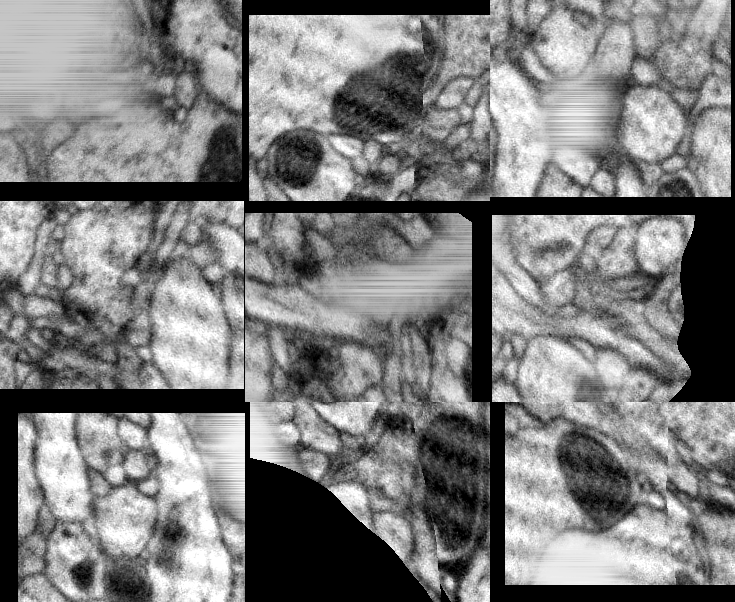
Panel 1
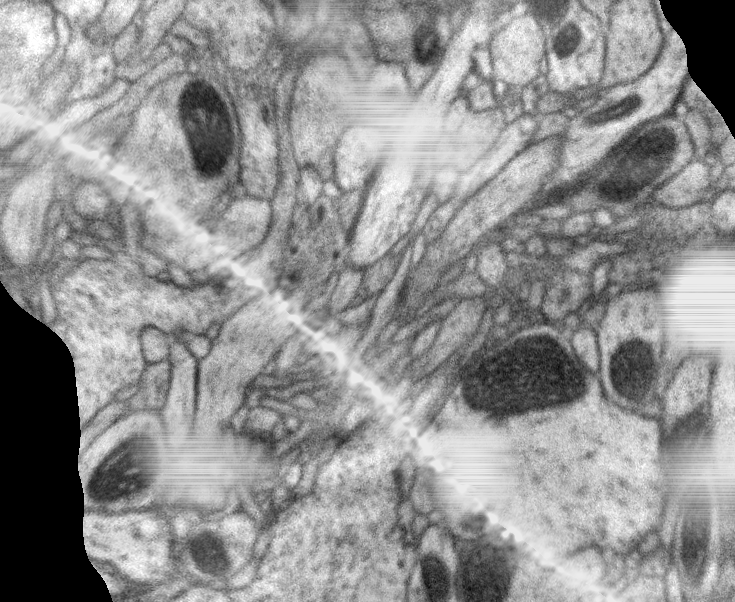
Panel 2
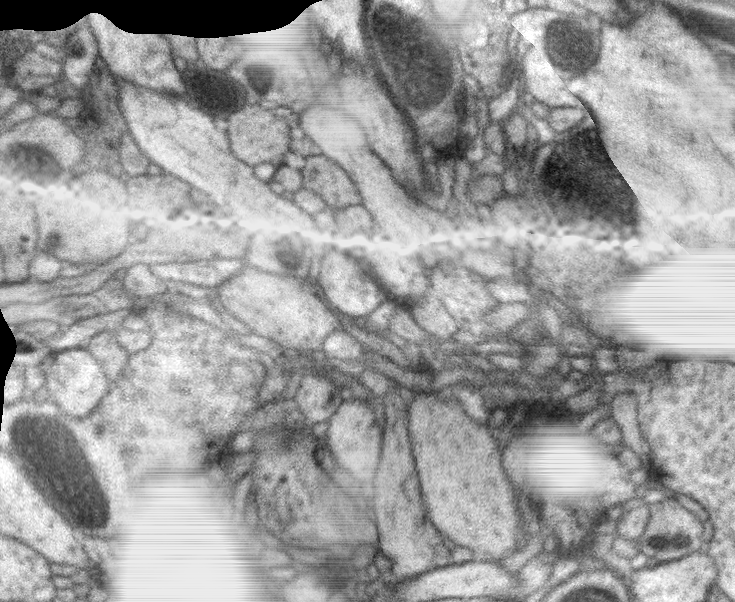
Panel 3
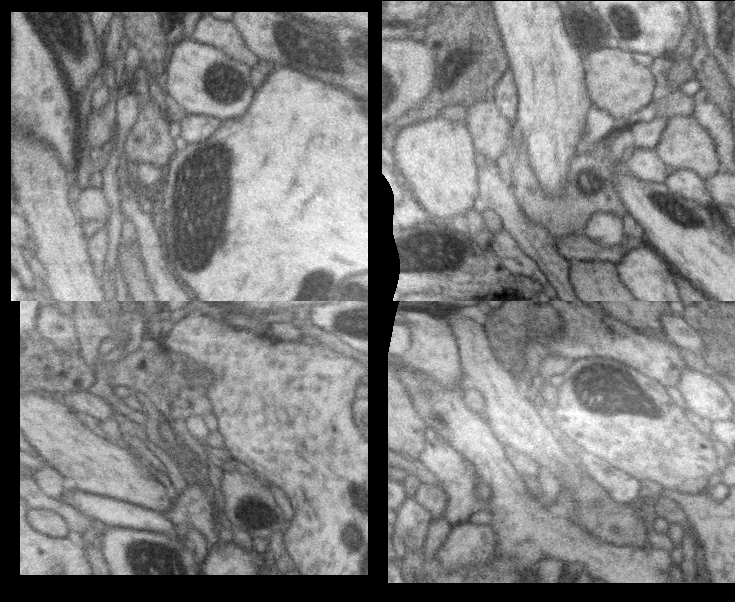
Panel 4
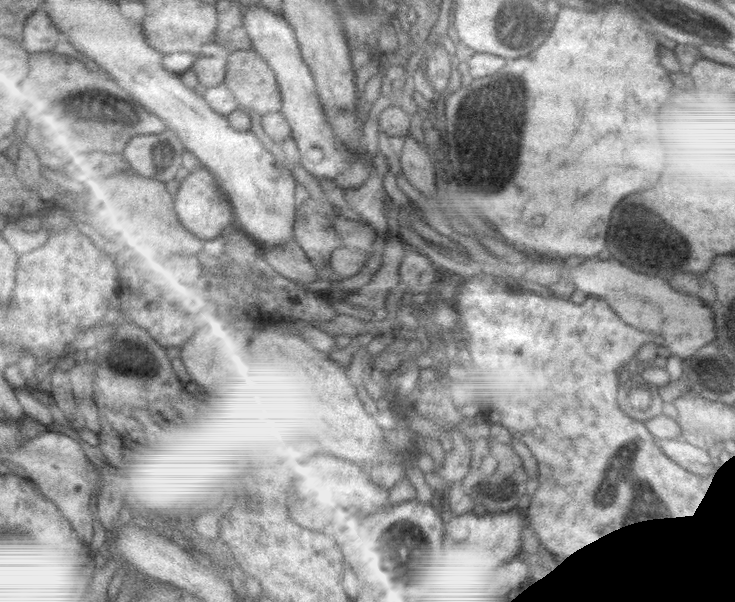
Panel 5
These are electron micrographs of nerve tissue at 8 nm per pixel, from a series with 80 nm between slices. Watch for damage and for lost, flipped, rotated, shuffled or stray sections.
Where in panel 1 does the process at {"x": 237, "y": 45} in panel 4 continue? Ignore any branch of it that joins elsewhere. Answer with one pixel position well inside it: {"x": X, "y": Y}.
{"x": 318, "y": 435}

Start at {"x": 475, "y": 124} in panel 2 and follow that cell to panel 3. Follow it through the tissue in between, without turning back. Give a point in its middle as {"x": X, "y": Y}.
{"x": 320, "y": 174}

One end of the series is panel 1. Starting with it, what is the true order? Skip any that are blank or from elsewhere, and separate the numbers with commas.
1, 3, 5, 2, 4

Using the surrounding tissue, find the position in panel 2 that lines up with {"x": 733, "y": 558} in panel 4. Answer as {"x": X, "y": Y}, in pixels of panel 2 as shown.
{"x": 92, "y": 294}

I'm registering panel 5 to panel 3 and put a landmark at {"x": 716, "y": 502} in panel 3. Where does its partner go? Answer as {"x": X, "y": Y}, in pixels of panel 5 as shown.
{"x": 544, "y": 445}

